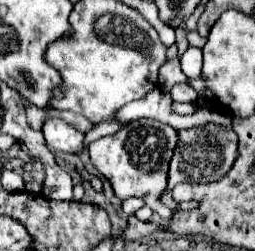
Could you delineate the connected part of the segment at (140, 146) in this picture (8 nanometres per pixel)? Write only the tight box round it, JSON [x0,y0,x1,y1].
[90,119,178,221]

